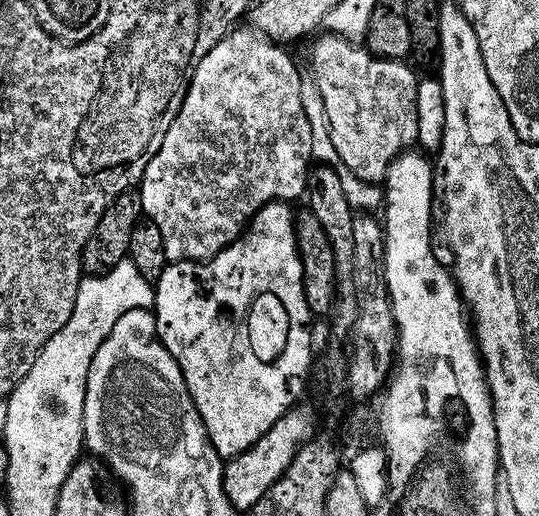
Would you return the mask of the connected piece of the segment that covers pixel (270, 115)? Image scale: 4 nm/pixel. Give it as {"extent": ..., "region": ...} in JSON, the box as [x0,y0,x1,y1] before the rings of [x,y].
{"extent":[140,25,312,261],"region":[[[244,25],[244,28],[235,29],[230,32],[229,35],[225,35],[212,49],[208,49],[208,53],[200,61],[200,65],[196,65],[194,75],[190,78],[190,84],[186,90],[186,96],[184,101],[180,105],[180,109],[176,113],[176,117],[172,121],[172,125],[168,125],[168,133],[164,133],[164,141],[160,145],[160,149],[156,153],[156,157],[152,157],[152,161],[148,161],[148,165],[144,169],[142,174],[142,182],[140,184],[140,194],[142,196],[142,209],[145,218],[151,219],[156,225],[156,229],[160,229],[160,234],[164,236],[164,249],[166,250],[167,260],[177,261],[180,259],[192,259],[195,261],[205,261],[214,258],[215,255],[219,255],[228,244],[233,243],[243,231],[246,230],[251,219],[254,218],[254,214],[259,211],[264,205],[269,203],[277,203],[279,201],[295,201],[294,199],[301,200],[303,198],[306,189],[306,174],[309,173],[312,166],[312,129],[309,127],[308,117],[305,116],[304,106],[301,104],[301,87],[304,84],[304,78],[298,67],[294,64],[294,59],[285,51],[285,46],[279,45],[275,40],[267,39],[261,31],[251,29],[249,26]]]}

